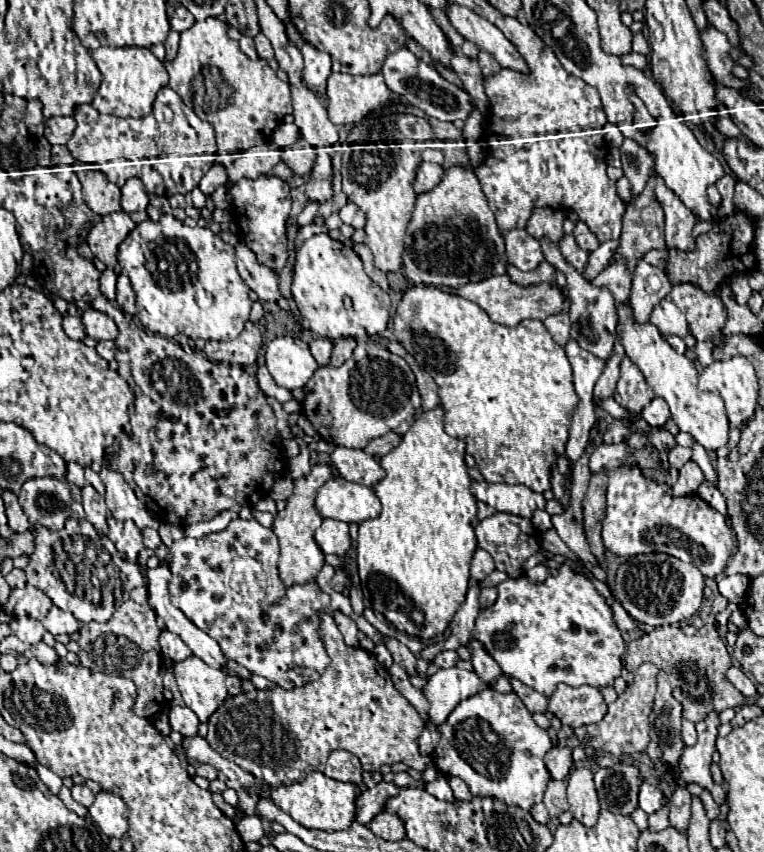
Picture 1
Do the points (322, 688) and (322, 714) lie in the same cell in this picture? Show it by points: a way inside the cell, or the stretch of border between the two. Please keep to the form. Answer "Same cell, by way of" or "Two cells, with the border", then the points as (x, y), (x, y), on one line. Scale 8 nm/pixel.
Same cell, by way of (325, 701)

